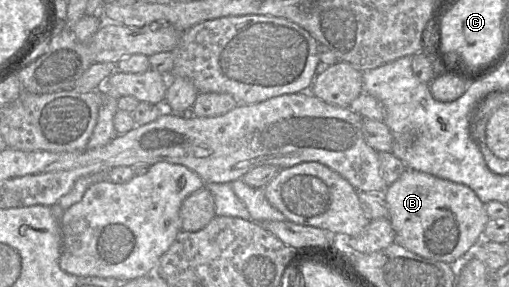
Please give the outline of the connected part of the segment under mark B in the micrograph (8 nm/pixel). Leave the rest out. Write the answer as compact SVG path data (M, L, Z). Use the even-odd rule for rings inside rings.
M406 169L382 193L389 208L395 242L427 259L459 265L483 239L489 216L485 204L466 185Z

